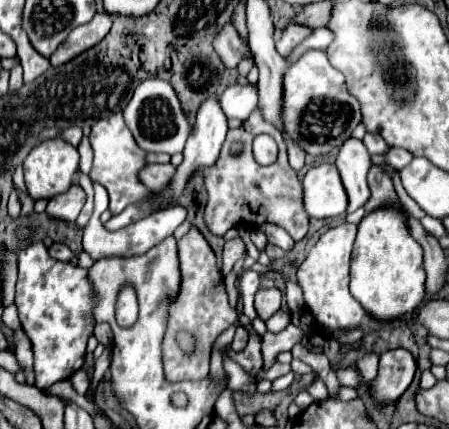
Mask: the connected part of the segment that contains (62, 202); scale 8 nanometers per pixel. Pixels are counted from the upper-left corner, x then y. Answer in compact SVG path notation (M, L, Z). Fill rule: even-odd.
M72 185L66 193L62 193L60 197L52 197L52 201L48 201L46 213L52 219L60 219L60 221L68 221L74 223L80 209L86 203L86 193L80 185Z

